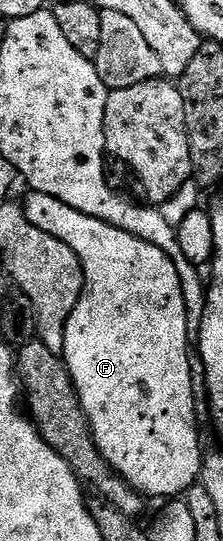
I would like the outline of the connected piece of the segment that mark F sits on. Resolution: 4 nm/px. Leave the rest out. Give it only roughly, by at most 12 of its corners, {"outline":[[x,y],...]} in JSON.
{"outline":[[52,195],[86,280],[61,356],[143,498],[202,476],[172,259]]}

